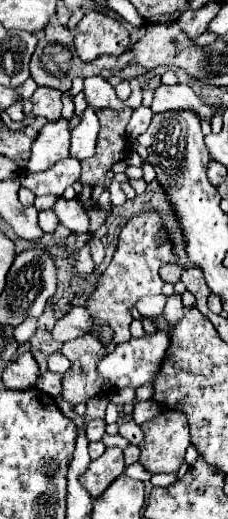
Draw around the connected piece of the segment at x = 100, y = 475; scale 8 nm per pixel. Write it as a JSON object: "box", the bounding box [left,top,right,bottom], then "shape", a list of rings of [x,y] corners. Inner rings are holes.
{"box":[81,448,125,498],"shape":[[[107,448],[105,454],[97,460],[93,460],[87,468],[87,472],[81,476],[81,484],[85,490],[97,498],[101,496],[115,478],[119,478],[125,470],[123,464],[123,450],[121,448]]]}

